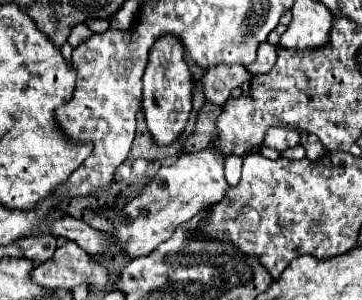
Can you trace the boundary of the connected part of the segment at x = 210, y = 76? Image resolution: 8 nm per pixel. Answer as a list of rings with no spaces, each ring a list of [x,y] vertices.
[[[235,64],[233,68],[209,68],[203,76],[205,98],[213,104],[223,106],[235,88],[241,88],[243,84],[251,82],[253,74],[239,64]]]

